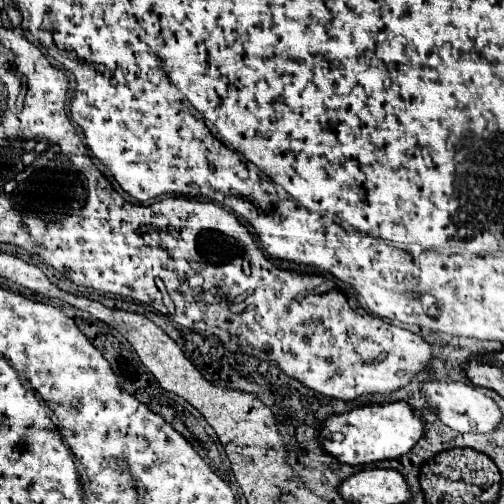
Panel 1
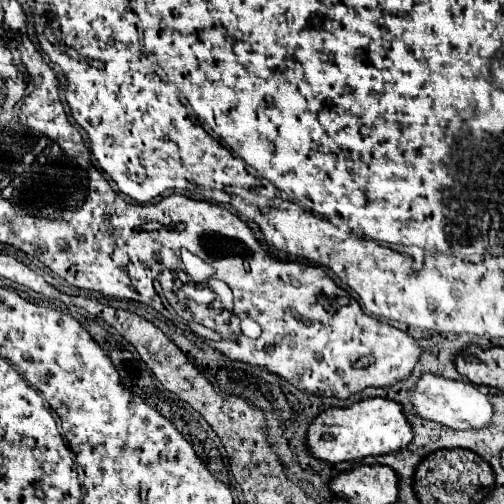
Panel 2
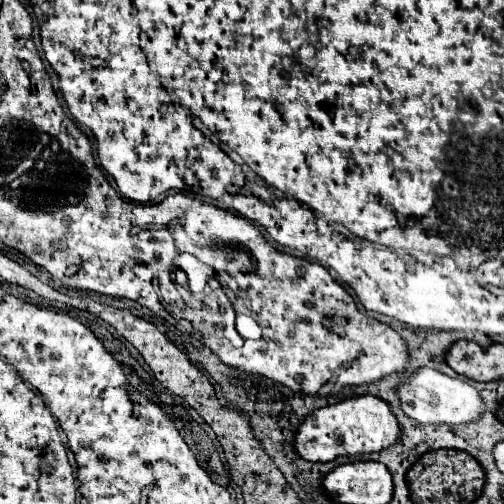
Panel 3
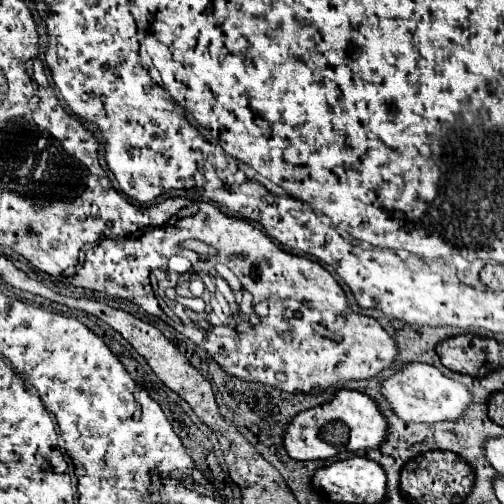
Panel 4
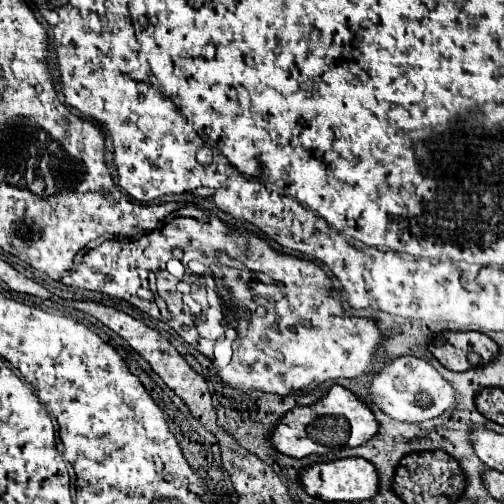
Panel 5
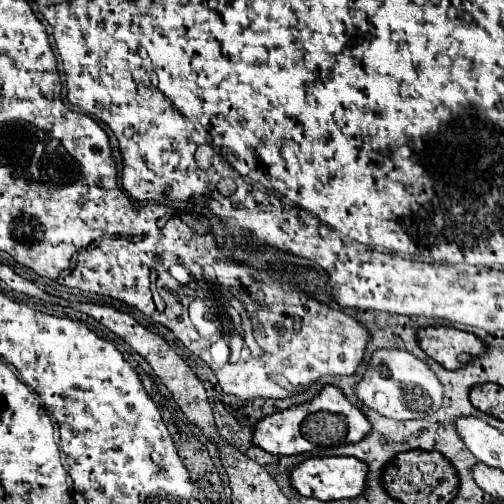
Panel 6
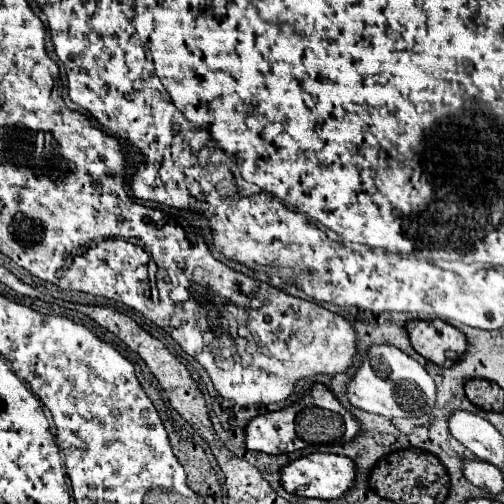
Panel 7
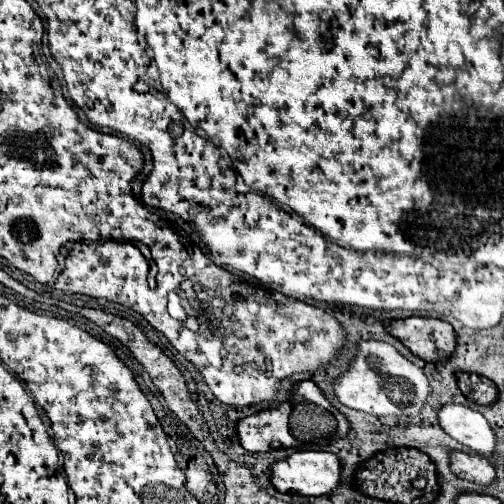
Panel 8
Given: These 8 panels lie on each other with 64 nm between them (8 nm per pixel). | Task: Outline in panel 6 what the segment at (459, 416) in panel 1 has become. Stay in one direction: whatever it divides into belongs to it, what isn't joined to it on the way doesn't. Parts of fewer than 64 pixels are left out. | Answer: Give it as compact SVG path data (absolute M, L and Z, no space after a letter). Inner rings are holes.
M382 348L372 354L364 376L356 384L356 396L366 408L386 418L414 420L424 418L430 412L436 412L436 408L440 408L442 388L440 380L436 380L434 372L422 360L418 360L406 350Z

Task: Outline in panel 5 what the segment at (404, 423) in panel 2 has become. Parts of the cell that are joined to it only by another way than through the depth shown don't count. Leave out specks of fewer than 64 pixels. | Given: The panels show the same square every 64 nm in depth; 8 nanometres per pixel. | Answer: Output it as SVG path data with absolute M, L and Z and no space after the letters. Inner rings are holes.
M330 386L326 396L310 406L298 406L286 416L282 416L272 430L272 448L278 452L292 456L292 458L304 458L308 454L326 454L328 450L346 448L346 446L360 446L366 444L368 438L372 438L378 432L378 422L370 408L358 400L350 390L342 386Z

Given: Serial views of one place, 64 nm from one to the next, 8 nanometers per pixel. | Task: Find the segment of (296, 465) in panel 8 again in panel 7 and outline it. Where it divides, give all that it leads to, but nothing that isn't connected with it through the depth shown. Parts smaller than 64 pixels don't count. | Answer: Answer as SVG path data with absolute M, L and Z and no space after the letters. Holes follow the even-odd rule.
M314 452L306 454L280 470L280 484L286 492L306 496L306 498L320 498L320 500L334 500L340 498L348 488L354 484L354 464L346 456Z

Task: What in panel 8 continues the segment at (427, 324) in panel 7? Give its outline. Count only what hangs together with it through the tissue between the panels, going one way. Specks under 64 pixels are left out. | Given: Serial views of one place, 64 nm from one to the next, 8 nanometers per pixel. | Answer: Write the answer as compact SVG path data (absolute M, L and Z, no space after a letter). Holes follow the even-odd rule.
M410 316L386 322L384 328L424 362L446 360L456 348L456 334L452 326L438 318Z

